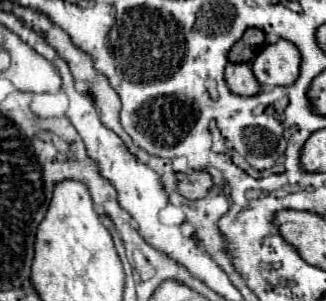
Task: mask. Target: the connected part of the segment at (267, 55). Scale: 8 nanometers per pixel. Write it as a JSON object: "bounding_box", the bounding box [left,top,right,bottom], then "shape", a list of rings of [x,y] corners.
{"bounding_box":[251,40,301,86],"shape":[[[279,40],[277,44],[267,44],[251,62],[251,70],[261,86],[289,86],[299,74],[301,54],[287,42]]]}

